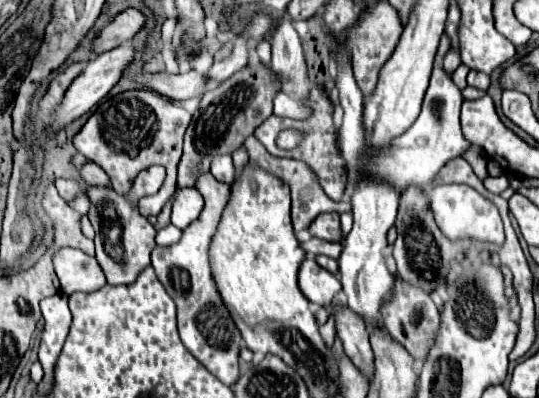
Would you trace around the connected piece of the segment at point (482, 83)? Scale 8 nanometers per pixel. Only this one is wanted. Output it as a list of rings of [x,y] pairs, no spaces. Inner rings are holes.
[[[470,70],[470,74],[468,74],[468,84],[474,86],[474,88],[478,88],[478,90],[488,90],[490,78],[488,78],[484,72],[474,72],[474,70]]]

